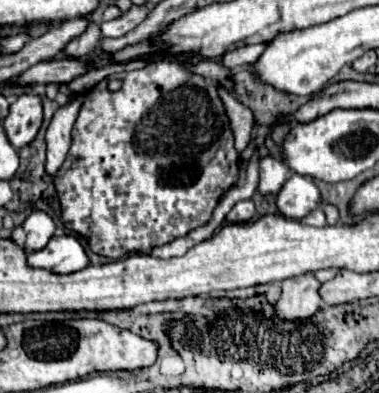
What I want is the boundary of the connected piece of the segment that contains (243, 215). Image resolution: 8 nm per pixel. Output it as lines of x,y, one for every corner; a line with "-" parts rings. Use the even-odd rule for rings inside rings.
238,201
232,211
226,215
230,223
246,223
254,217
254,203
252,201

